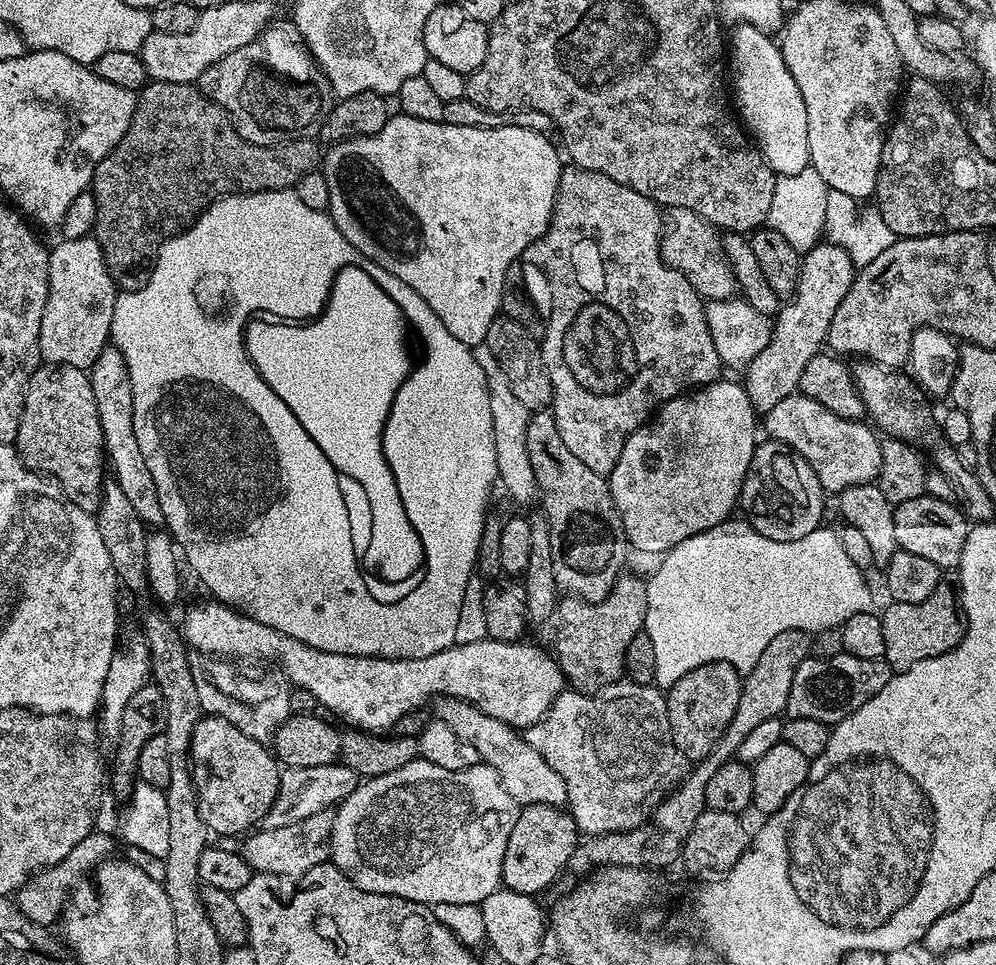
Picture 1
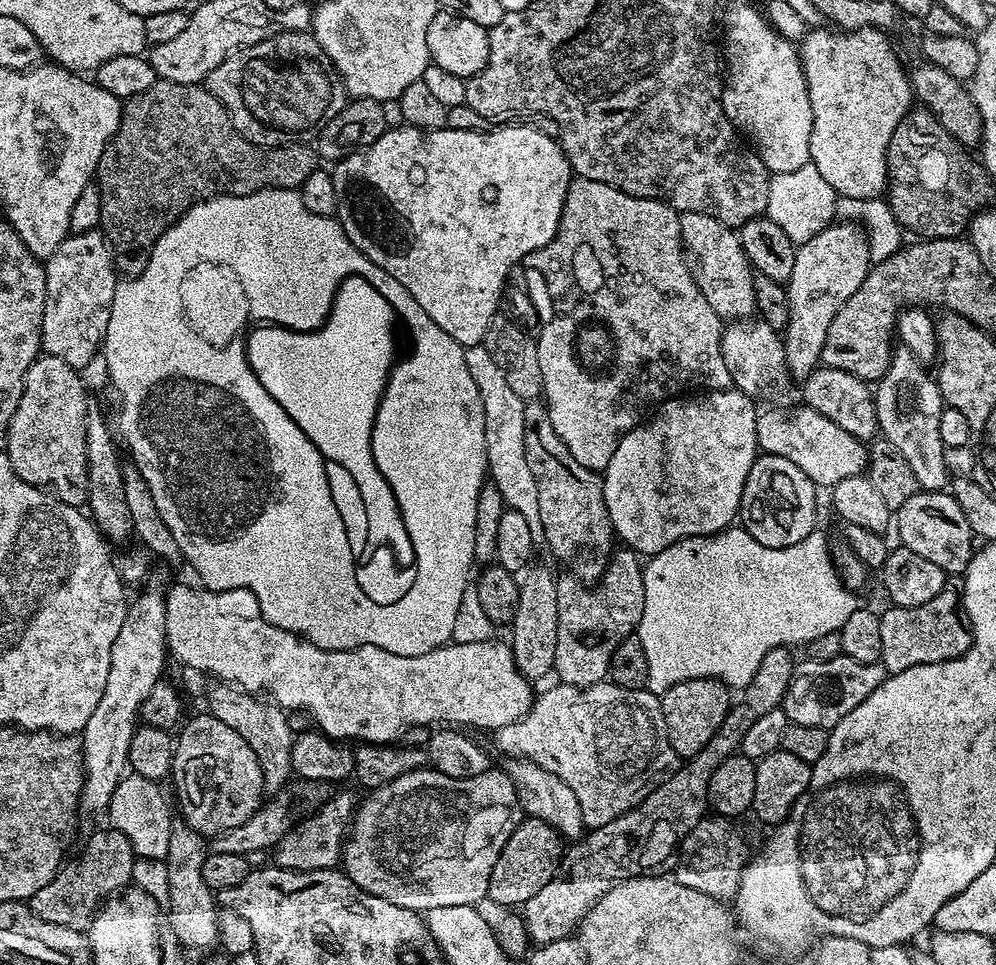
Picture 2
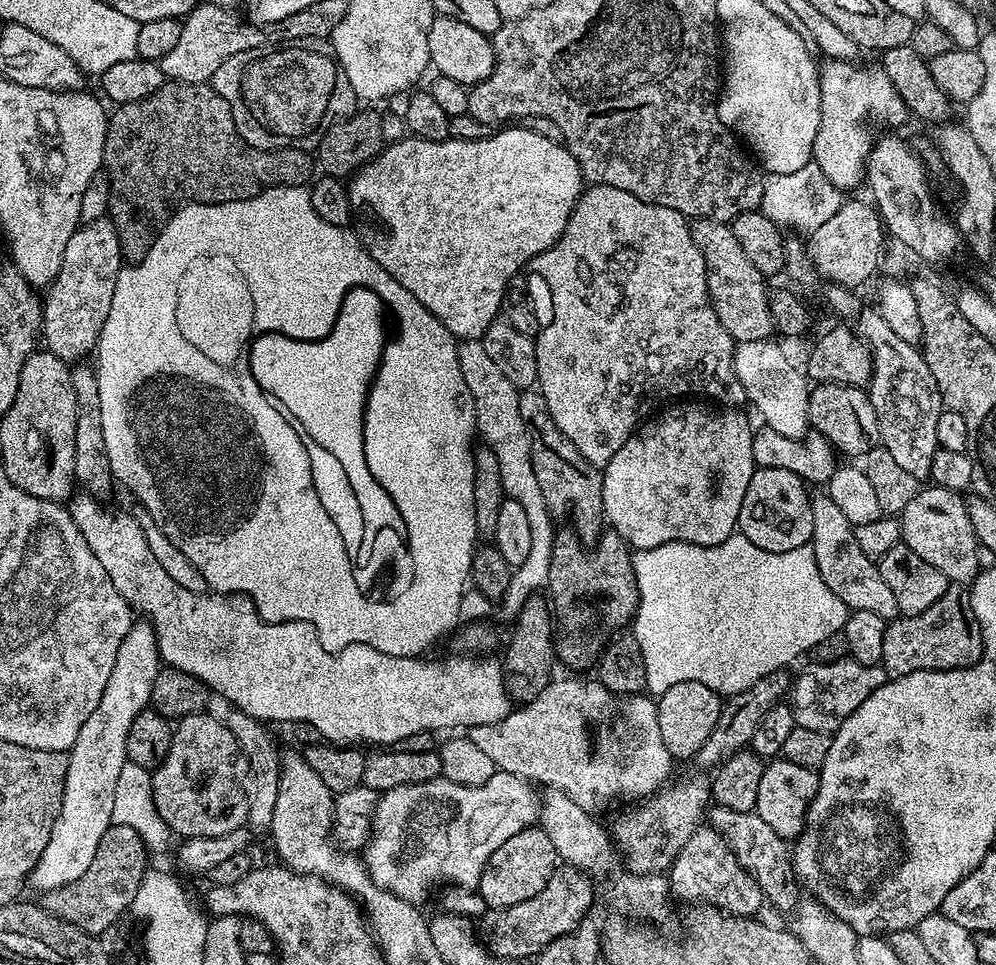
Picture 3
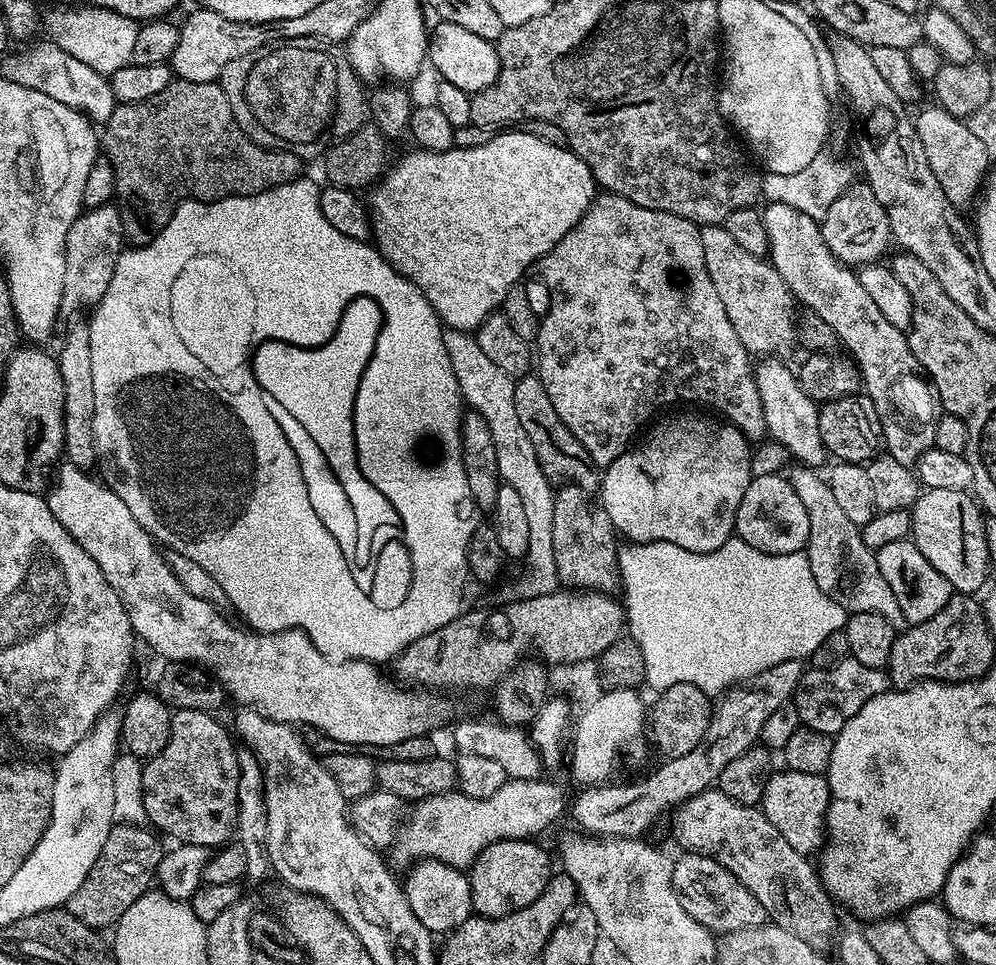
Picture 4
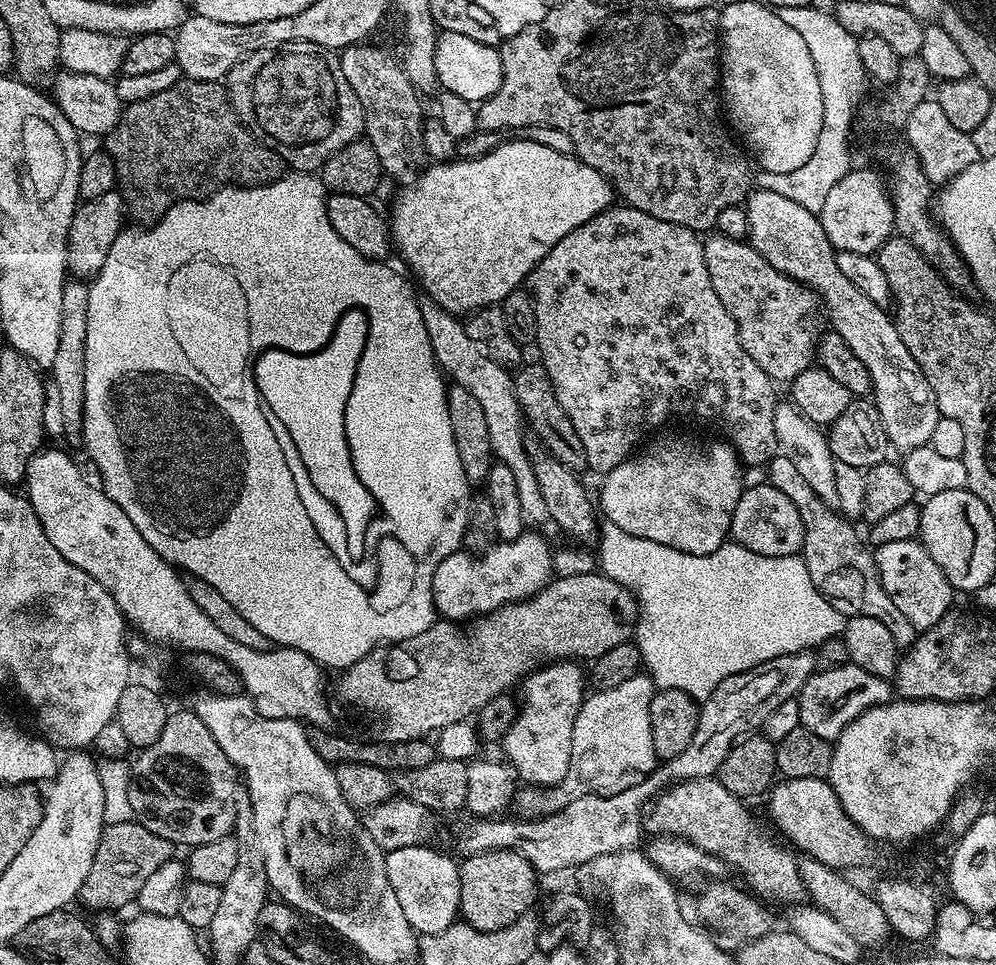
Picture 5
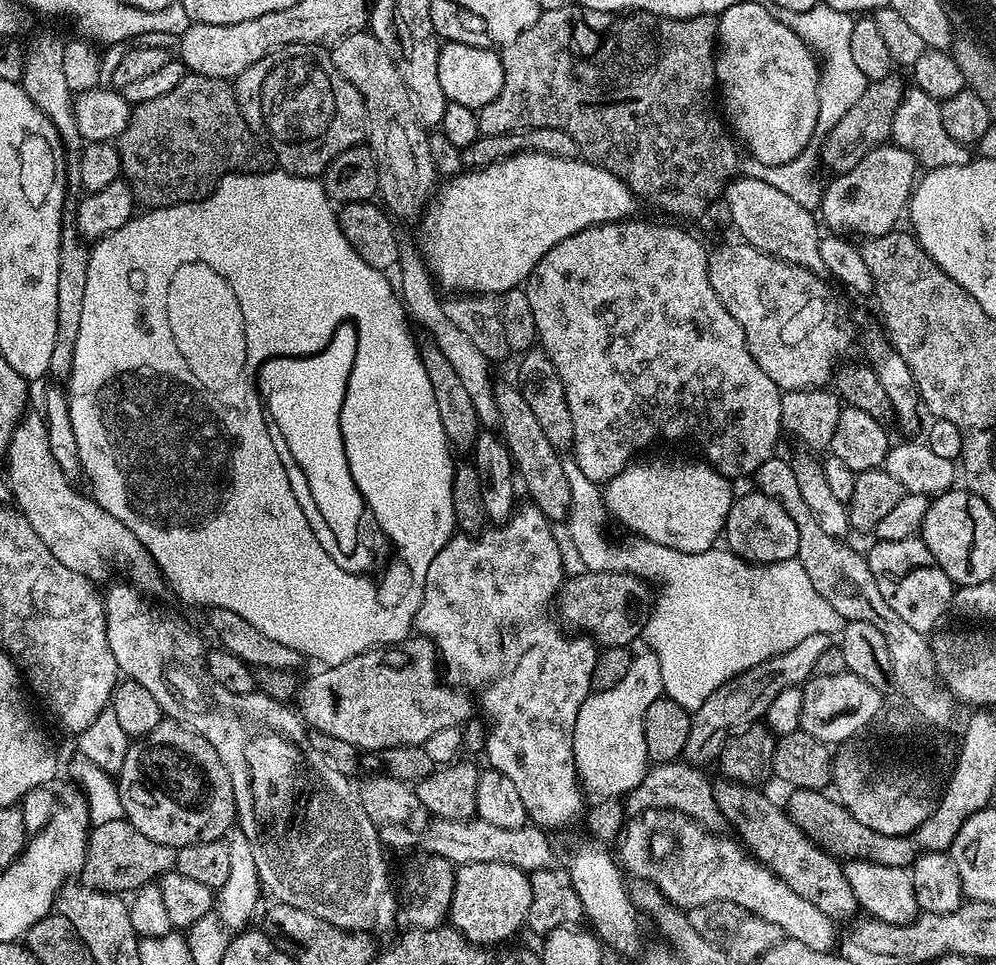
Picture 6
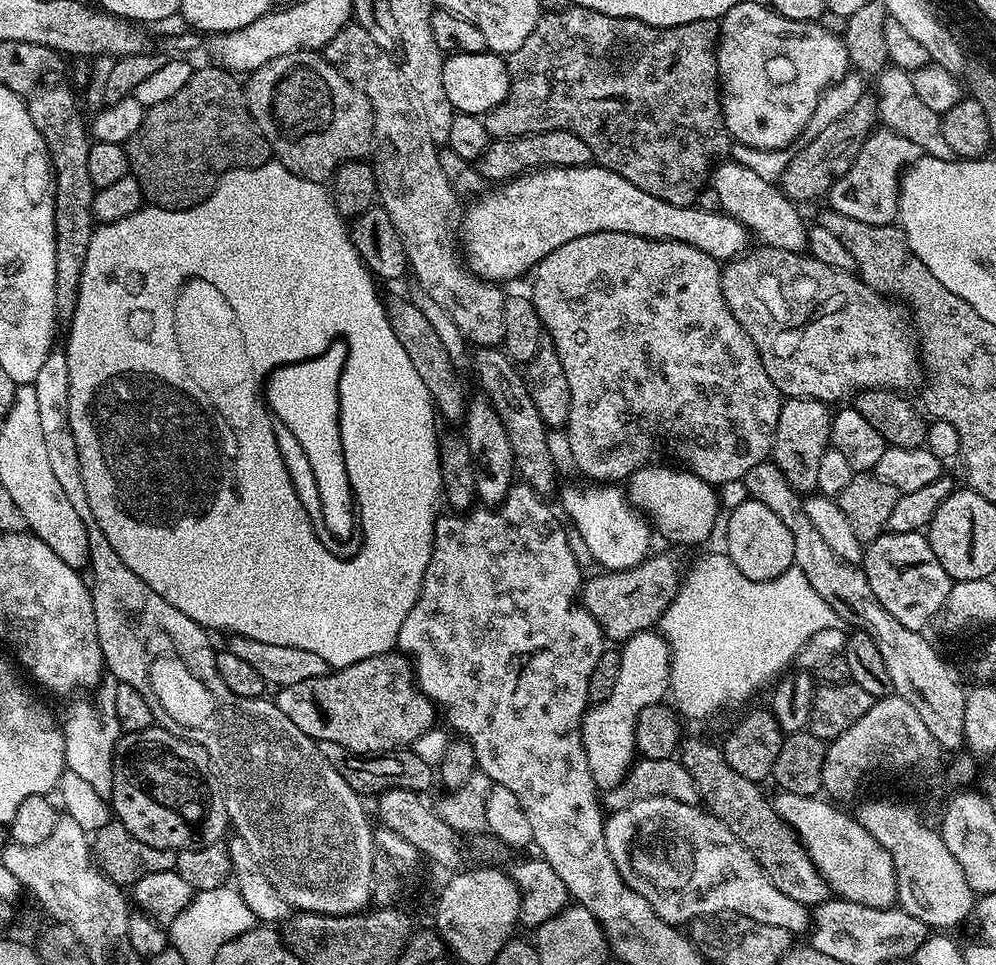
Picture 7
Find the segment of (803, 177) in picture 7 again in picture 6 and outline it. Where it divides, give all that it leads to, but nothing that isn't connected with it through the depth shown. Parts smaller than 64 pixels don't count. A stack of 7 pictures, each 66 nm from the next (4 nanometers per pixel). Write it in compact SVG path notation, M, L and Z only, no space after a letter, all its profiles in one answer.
M890 74L881 80L873 80L862 90L858 102L842 114L842 119L838 121L838 126L830 130L830 134L822 141L822 164L829 168L829 173L839 174L846 170L854 170L870 150L877 148L879 144L889 143L892 135L892 123L894 122L894 110L902 102L906 91L906 84Z

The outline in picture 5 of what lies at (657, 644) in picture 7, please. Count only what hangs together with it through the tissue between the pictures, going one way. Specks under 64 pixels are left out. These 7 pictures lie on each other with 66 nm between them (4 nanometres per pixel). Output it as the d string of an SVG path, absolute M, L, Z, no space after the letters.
M637 674L622 686L600 688L589 695L574 718L574 738L570 746L570 770L560 784L524 786L514 797L514 808L524 818L549 816L583 796L608 796L612 792L638 786L658 767L654 734L650 734L650 702L654 695L652 677Z

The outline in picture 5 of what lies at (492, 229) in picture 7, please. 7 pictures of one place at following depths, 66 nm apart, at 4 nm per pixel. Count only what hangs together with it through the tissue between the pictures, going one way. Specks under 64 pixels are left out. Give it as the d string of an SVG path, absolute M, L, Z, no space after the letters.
M527 138L505 139L494 150L490 150L490 154L482 154L482 158L453 158L443 162L432 162L427 166L429 168L405 192L397 194L396 201L392 204L392 216L390 215L390 235L395 251L400 251L400 256L408 263L409 270L420 279L419 287L423 295L455 314L471 314L479 312L482 308L499 306L506 294L517 291L527 281L528 275L538 266L538 262L542 262L542 258L546 258L546 254L550 254L550 250L558 241L566 238L570 230L578 230L582 222L590 222L590 218L613 207L614 204L614 189L602 174L598 174L598 170L586 166L586 162L579 160L575 154L558 154L558 150L550 150L550 146L538 146L538 142Z

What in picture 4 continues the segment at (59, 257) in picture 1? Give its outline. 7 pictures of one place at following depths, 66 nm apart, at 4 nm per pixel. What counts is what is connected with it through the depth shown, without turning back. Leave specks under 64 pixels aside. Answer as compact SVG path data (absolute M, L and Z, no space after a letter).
M115 203L81 211L74 226L70 226L70 234L66 234L66 278L63 303L65 309L72 308L75 304L80 308L88 308L87 310L95 309L102 294L106 294L106 286L110 286L114 266L125 244L120 209Z

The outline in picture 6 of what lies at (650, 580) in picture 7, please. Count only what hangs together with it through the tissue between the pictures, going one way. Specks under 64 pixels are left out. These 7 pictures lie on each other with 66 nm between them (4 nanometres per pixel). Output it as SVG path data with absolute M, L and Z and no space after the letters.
M584 570L581 573L581 576L569 575L564 585L560 587L559 619L569 629L576 628L572 630L579 630L583 635L592 637L601 649L626 648L635 645L635 640L641 639L646 623L646 612L645 609L640 609L640 604L649 603L649 585L640 577L631 576L628 572Z

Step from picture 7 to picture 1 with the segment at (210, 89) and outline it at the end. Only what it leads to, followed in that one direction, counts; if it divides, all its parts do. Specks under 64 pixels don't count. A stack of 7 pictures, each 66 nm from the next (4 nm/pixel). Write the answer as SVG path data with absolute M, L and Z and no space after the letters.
M152 80L140 89L126 134L122 134L118 146L98 162L90 185L97 207L94 235L117 289L133 292L146 286L160 247L171 236L186 231L196 217L220 197L292 188L302 174L321 167L322 148L315 139L262 144L243 140L227 122L224 108L215 104L196 84Z

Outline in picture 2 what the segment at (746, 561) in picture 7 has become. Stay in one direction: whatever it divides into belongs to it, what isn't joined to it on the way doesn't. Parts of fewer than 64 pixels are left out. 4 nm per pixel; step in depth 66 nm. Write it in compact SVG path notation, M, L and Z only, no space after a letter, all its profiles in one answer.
M757 455L750 474L746 474L746 486L742 490L739 523L762 546L785 548L806 539L817 527L816 524L817 485L790 462L790 458Z

